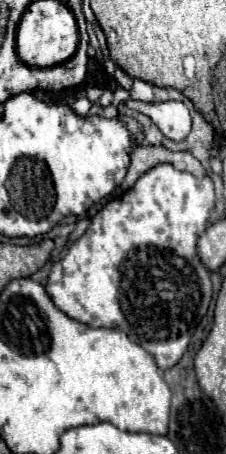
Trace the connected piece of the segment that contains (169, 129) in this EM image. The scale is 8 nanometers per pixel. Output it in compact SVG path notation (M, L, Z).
M129 99L124 103L128 108L148 115L168 139L181 141L191 131L192 119L185 102L144 103Z

